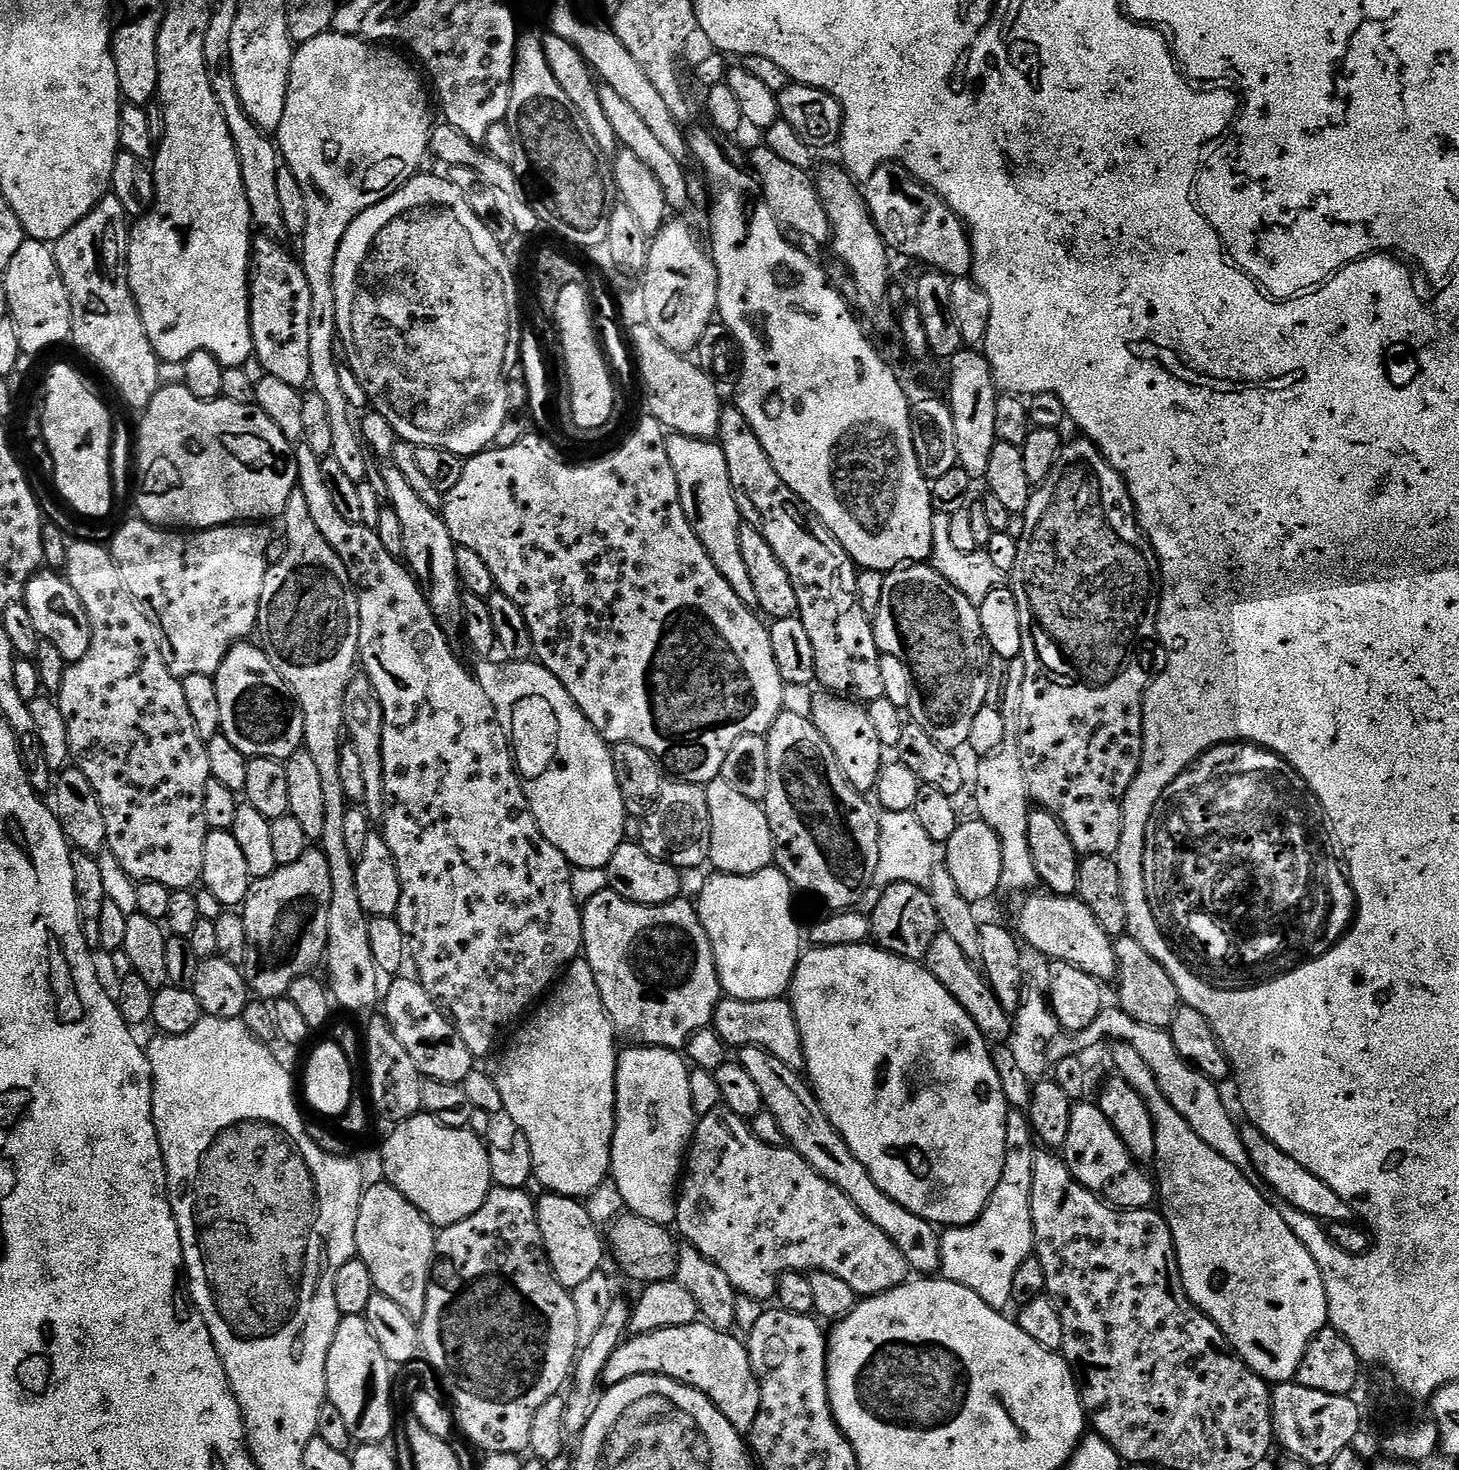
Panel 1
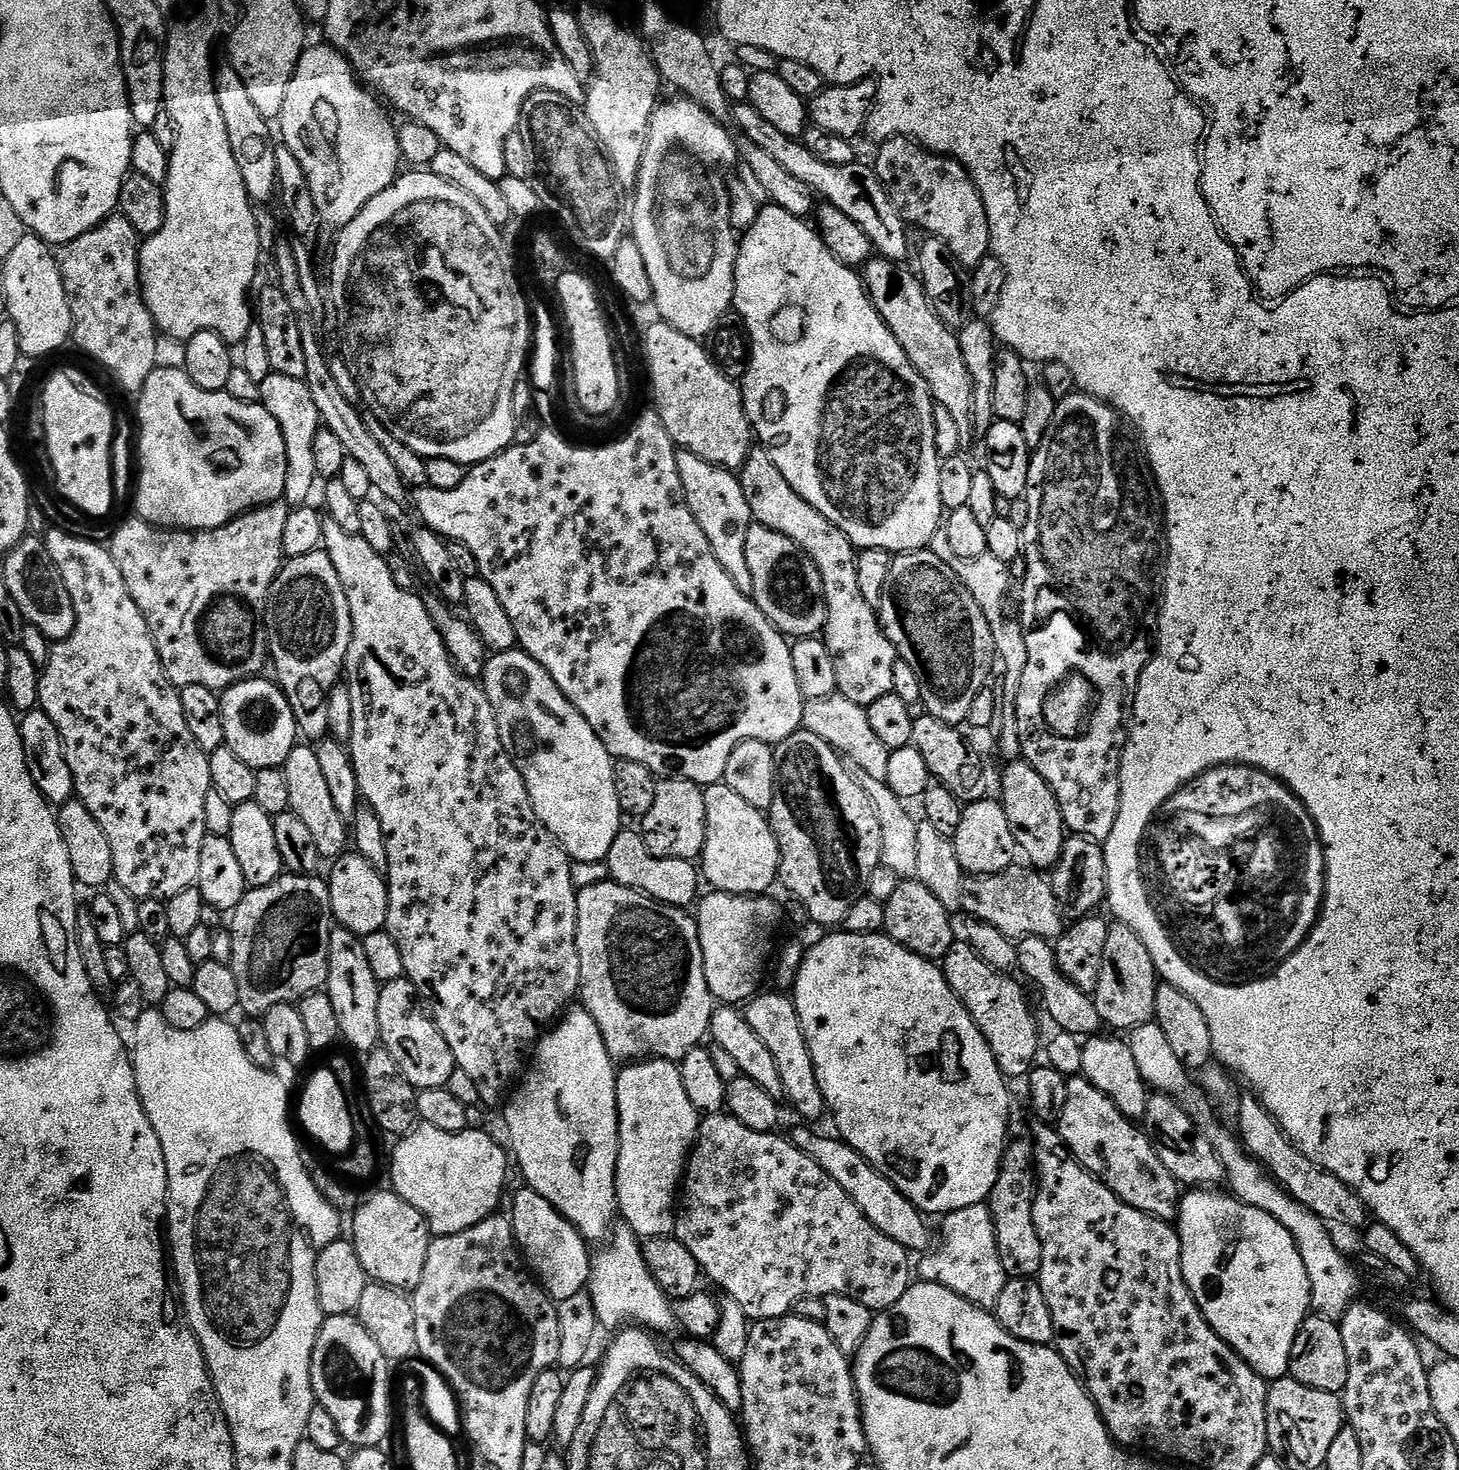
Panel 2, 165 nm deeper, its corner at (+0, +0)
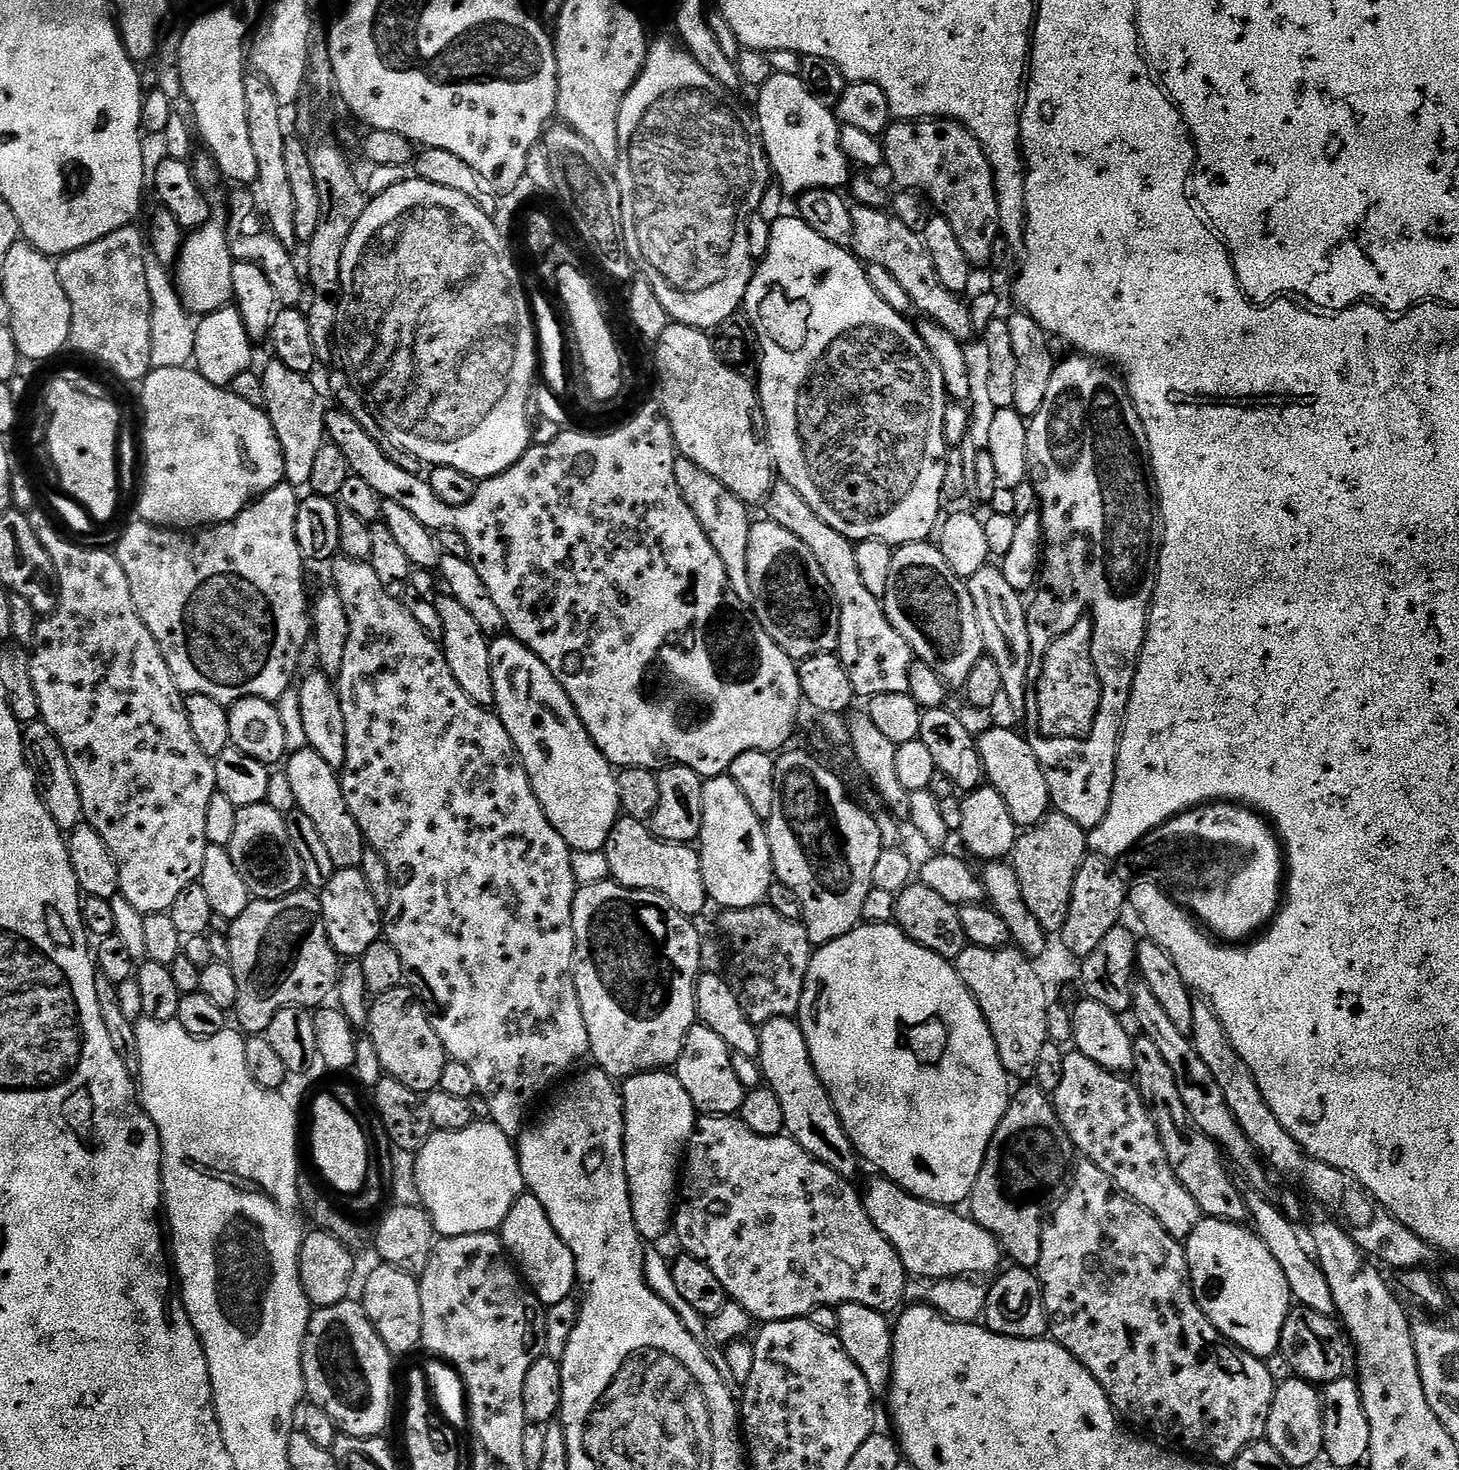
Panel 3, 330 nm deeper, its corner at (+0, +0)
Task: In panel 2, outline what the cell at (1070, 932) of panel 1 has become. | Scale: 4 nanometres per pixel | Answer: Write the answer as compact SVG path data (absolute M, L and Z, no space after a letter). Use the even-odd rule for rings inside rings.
M1017 862L1012 867L989 876L969 875L962 890L962 909L969 917L998 926L1002 934L1013 938L1042 936L1056 938L1064 932L1066 921L1060 917L1062 905L1054 894L1051 883L1039 871Z

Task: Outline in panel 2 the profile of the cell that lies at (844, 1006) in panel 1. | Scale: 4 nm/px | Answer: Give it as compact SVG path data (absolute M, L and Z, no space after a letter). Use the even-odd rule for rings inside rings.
M843 930L833 932L836 932L833 936L822 937L813 948L809 947L805 951L804 961L796 975L794 999L798 1018L802 1022L802 1034L814 1062L814 1074L824 1095L827 1111L830 1116L832 1112L836 1119L839 1139L862 1154L862 1158L871 1162L915 1208L929 1217L940 1218L954 1210L985 1203L1000 1173L1000 1160L1009 1139L1008 1107L1012 1104L1008 1097L1009 1081L1001 1074L986 1038L970 1018L966 1006L962 1006L954 990L950 990L943 971L933 961L906 950L886 934L854 934Z

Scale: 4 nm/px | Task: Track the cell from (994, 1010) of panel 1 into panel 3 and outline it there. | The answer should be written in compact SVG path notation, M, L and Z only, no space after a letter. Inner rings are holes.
M965 946L962 954L958 954L954 963L956 973L962 978L962 982L978 1002L984 1020L990 1026L990 1034L994 1034L994 1042L998 1046L1002 1066L1008 1072L1009 1077L1021 1076L1024 1082L1031 1081L1036 1074L1042 1046L1050 1043L1047 1032L1047 1010L1050 1005L1048 994L1050 992L1036 973L1035 963L1015 946L999 948L998 950Z

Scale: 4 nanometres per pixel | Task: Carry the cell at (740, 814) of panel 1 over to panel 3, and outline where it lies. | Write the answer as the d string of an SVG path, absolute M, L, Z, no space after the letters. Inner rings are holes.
M726 774L704 780L702 790L702 830L698 841L702 878L708 899L724 910L749 908L765 903L774 883L772 855L765 821L754 814L742 790Z

